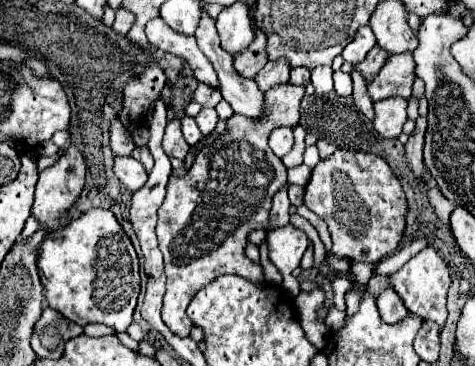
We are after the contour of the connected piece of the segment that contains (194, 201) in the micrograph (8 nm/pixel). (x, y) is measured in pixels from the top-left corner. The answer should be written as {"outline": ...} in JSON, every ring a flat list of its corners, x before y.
{"outline":[[275,86,265,94,263,120,247,120,247,116,233,114,229,128,213,146,201,148,191,170,185,176,171,176,167,196,159,208,157,238,165,256,165,274,169,280,163,322,167,328,185,338,193,322,185,314,189,300,223,272,249,272,251,260,243,248,247,234,267,226,271,200,279,188,287,184,287,168,269,148,269,134,279,126,295,126,301,118,299,106,303,100,303,86]]}

